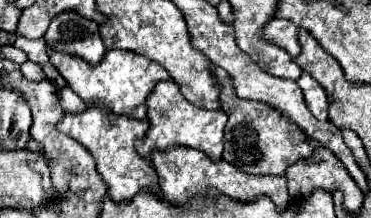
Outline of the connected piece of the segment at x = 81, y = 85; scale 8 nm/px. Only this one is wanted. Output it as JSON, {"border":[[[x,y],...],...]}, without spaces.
{"border":[[[47,46],[47,54],[49,54],[51,62],[57,66],[59,74],[69,82],[71,90],[75,90],[85,104],[89,104],[89,106],[101,104],[101,106],[109,108],[113,114],[125,114],[125,116],[139,118],[139,120],[143,120],[147,116],[145,100],[151,94],[151,90],[155,88],[155,84],[159,80],[171,78],[163,66],[157,66],[157,62],[153,62],[141,54],[127,52],[127,50],[107,50],[105,58],[97,66],[89,66],[83,58],[79,60],[77,56],[61,54],[49,46]]]}

